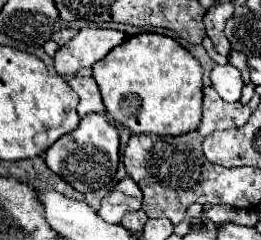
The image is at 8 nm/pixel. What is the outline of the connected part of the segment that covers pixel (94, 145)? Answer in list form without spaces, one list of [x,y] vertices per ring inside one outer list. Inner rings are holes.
[[[88,114],[80,120],[76,130],[64,134],[60,140],[56,140],[56,144],[46,150],[44,160],[48,168],[62,180],[66,180],[72,188],[80,192],[94,192],[108,186],[116,176],[118,144],[120,140],[114,122],[106,114]]]

